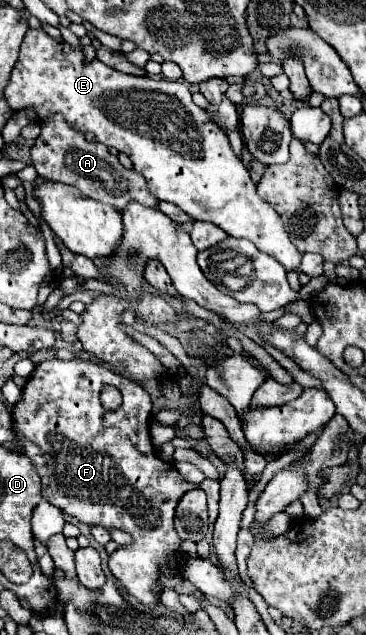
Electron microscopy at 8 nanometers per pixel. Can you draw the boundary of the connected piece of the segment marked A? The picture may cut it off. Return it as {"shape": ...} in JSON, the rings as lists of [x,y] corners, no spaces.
{"shape":[[[59,112],[51,114],[45,122],[41,122],[41,134],[35,140],[35,146],[31,148],[31,160],[37,174],[43,180],[75,186],[81,194],[97,202],[111,204],[117,210],[123,210],[129,200],[137,200],[143,206],[153,206],[153,208],[159,202],[157,198],[153,198],[153,194],[149,194],[145,178],[141,174],[123,168],[117,156],[113,156],[105,144],[89,142],[85,134],[69,126],[65,116],[61,116]]]}

